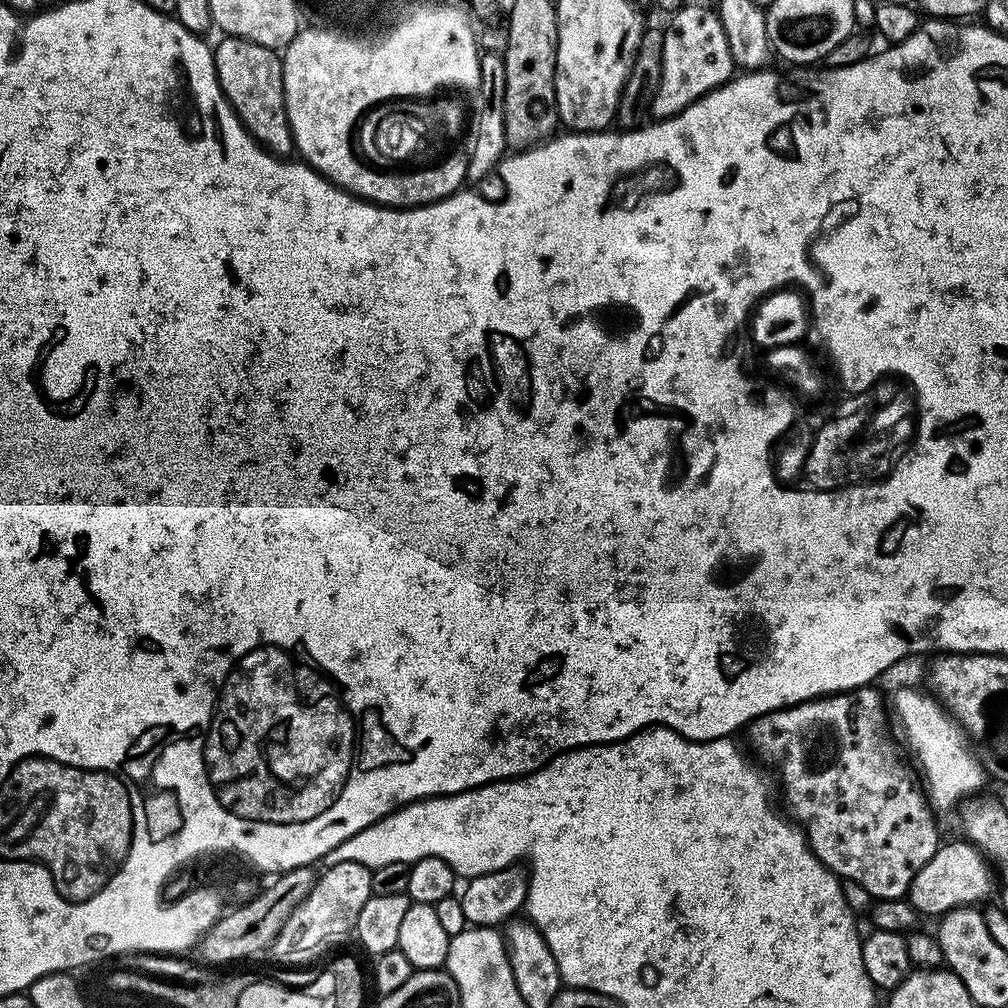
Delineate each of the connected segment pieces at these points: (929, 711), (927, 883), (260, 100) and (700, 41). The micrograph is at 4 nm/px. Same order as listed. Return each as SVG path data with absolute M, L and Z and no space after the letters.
M916 688L898 689L892 700L890 696L890 712L896 715L900 732L912 751L911 759L922 777L927 803L937 813L948 812L956 803L959 805L981 791L979 788L986 781L986 773L979 755L970 747L964 729L952 719L948 709L935 695L925 692L919 692Z
M959 839L952 840L949 844L948 841L941 843L934 858L930 858L930 862L926 862L926 866L922 866L922 870L918 870L910 882L906 899L921 917L939 918L956 907L980 906L991 892L993 895L993 865L979 848L968 843L967 839Z
M225 35L220 45L215 45L212 57L218 74L218 82L222 86L222 94L230 102L230 106L238 114L245 130L274 156L288 158L296 152L294 134L290 126L290 118L286 114L286 94L284 93L284 62L281 53L275 48L267 48L258 42L250 42L246 38Z
M685 3L683 6L675 9L671 13L672 16L668 20L668 25L663 25L662 31L664 33L664 41L662 42L662 82L658 82L658 94L654 94L654 102L652 103L650 112L655 119L665 120L670 118L674 114L678 114L682 110L686 110L686 106L690 106L698 98L705 96L707 92L713 92L715 88L721 88L726 81L732 79L734 73L737 71L736 63L734 58L730 54L730 42L726 40L726 30L722 30L722 22L720 21L719 11L713 10L712 12L708 8L703 8L700 4L688 4Z

